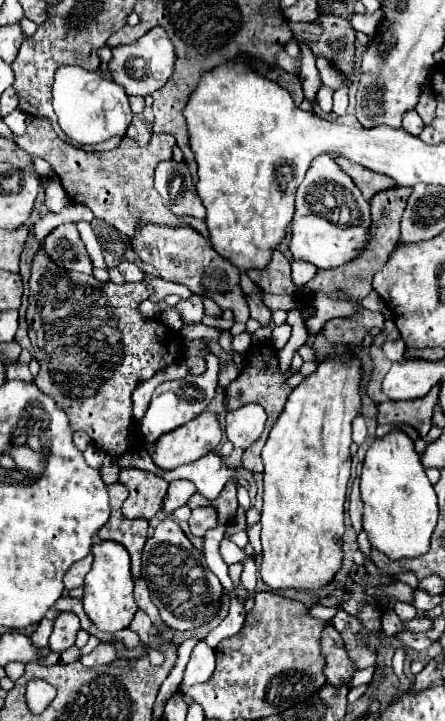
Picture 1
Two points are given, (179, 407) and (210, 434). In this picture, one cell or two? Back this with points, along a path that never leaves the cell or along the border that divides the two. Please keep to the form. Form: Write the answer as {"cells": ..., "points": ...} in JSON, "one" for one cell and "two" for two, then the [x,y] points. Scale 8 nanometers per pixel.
{"cells":"two","points":[[155,443],[160,437],[167,435],[170,431],[175,431],[186,425],[186,423],[192,422],[200,413],[206,410]]}

